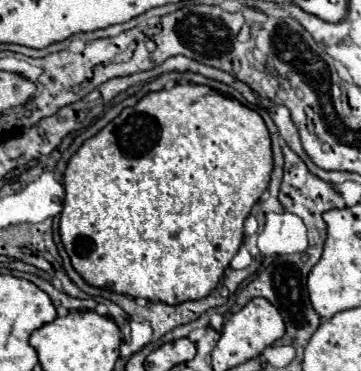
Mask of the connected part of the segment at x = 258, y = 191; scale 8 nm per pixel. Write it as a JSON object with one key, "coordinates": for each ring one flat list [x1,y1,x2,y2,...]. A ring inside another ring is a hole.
{"coordinates":[[184,83,172,89,160,89,146,93,134,107,126,107,114,121,110,121,98,135,82,143,82,147,72,155,64,173,64,209,60,217,60,237,70,255,74,269,86,279,86,283,102,289,110,289,128,297,144,297,148,301,162,301,168,305,178,305,184,301,194,301,206,297,222,279,226,267,242,245,244,221,250,215,254,203,268,189,268,179,272,175,272,143,270,133,254,109,242,105,238,99,226,97,208,85]]}

